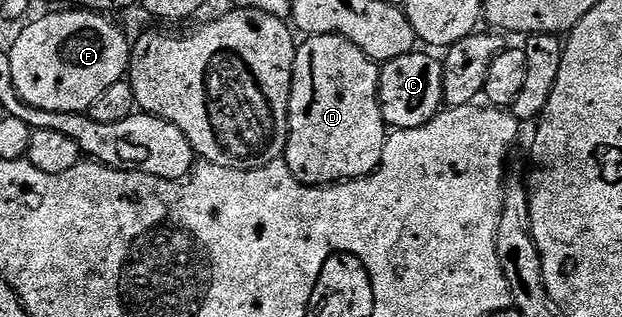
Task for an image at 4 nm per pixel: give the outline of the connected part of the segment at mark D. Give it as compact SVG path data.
M311 35L303 38L297 44L294 53L294 68L292 69L292 85L290 86L290 132L288 133L284 156L284 162L288 165L292 177L296 177L296 181L309 187L329 187L336 183L345 183L347 179L362 179L366 175L371 175L382 164L388 128L378 104L379 70L379 64L369 59L360 48L352 45L352 41L348 41L343 35Z

